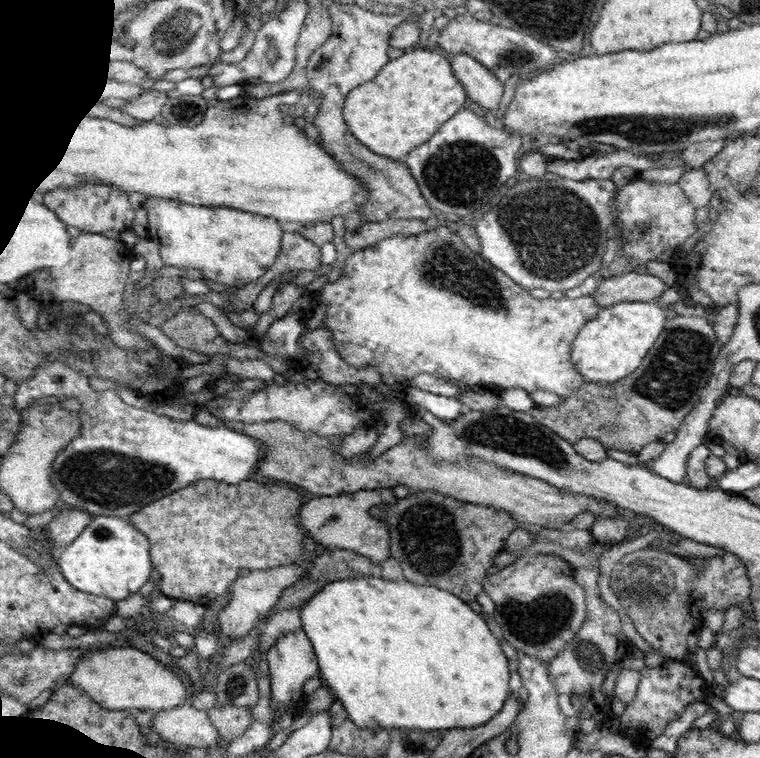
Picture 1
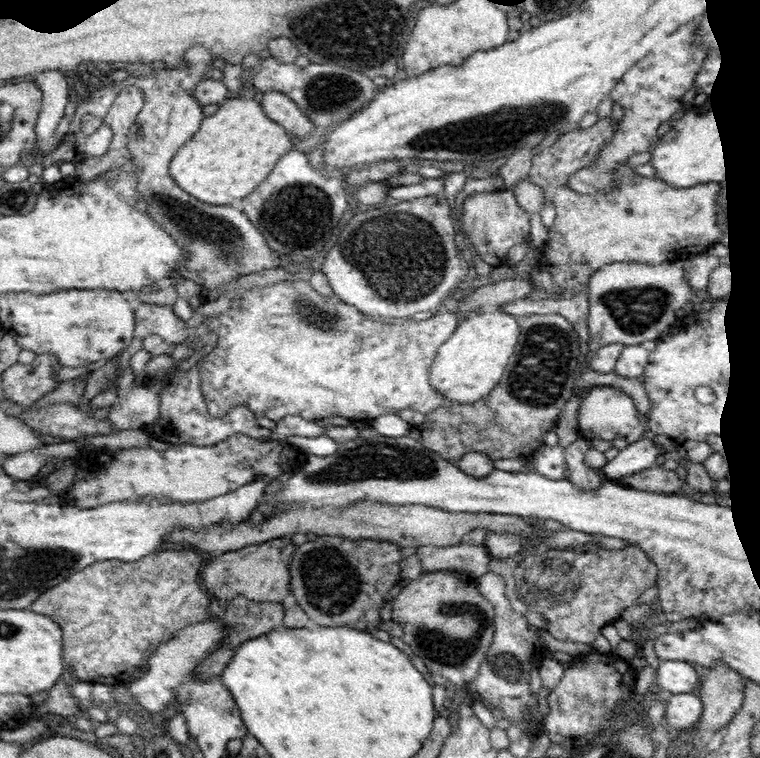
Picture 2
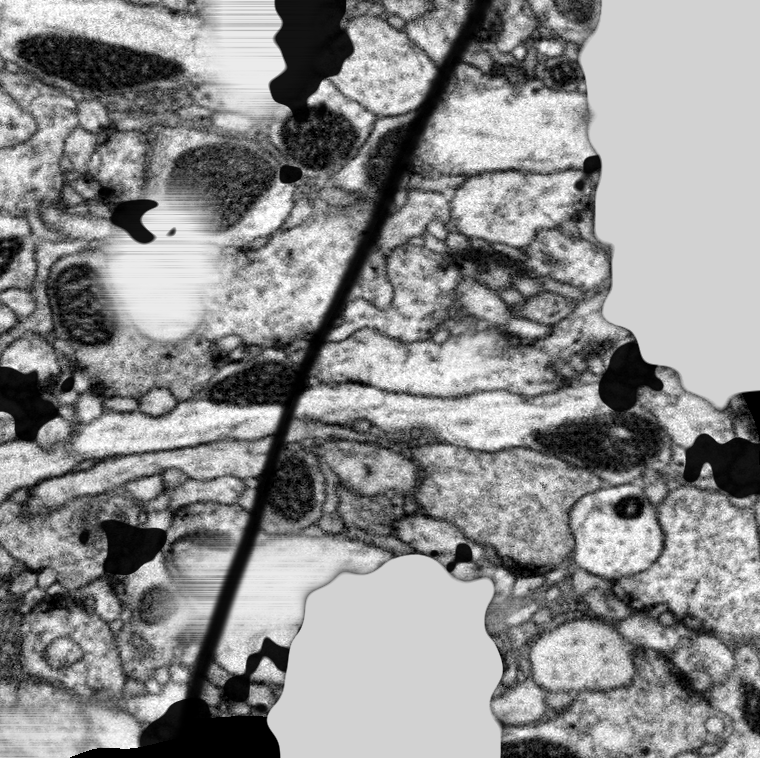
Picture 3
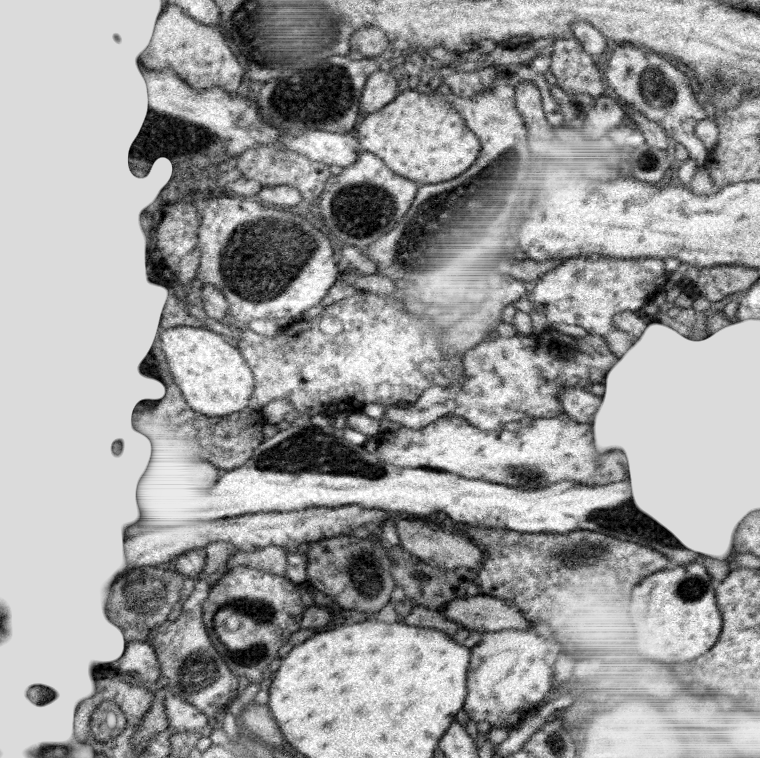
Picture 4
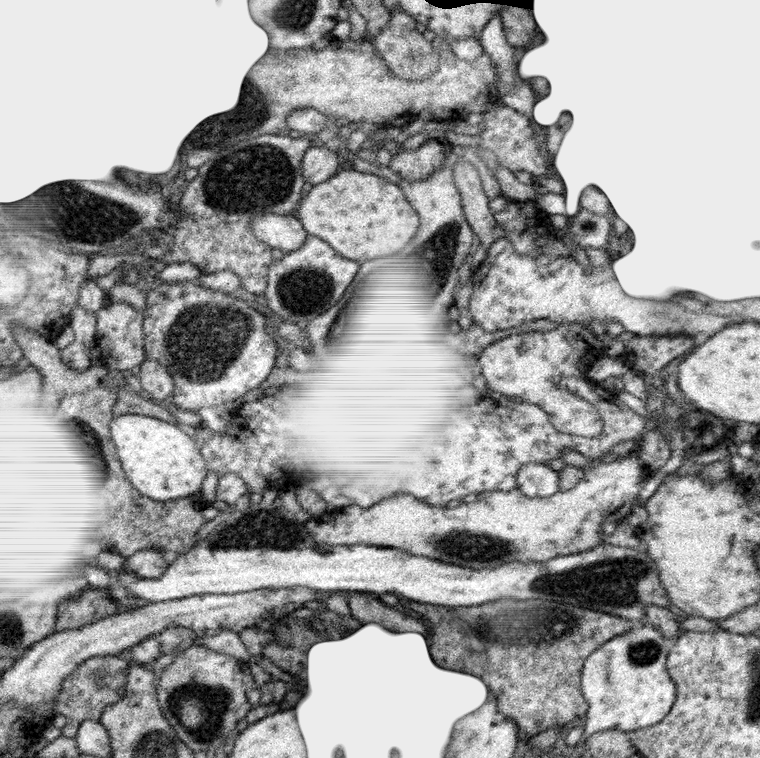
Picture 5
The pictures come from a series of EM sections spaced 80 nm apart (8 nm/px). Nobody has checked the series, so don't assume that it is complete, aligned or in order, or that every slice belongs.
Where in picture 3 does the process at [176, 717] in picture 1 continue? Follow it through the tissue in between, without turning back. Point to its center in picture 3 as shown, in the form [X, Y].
[522, 704]

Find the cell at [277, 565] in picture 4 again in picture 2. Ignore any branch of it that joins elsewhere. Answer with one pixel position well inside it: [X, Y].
[471, 558]

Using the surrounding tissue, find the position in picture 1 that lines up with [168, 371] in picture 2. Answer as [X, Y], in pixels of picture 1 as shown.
[307, 307]

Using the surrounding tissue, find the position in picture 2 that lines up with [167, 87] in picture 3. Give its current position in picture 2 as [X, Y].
[436, 156]

